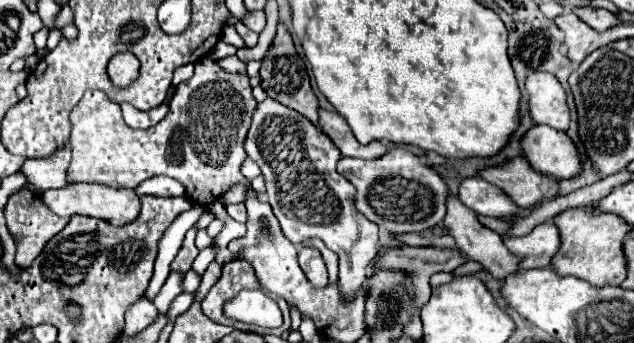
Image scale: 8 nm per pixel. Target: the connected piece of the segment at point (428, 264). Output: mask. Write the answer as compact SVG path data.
M446 235L441 237L433 236L433 245L429 247L410 247L410 245L400 245L400 247L382 247L374 259L374 267L378 269L398 269L398 271L408 271L408 273L416 273L416 277L412 277L412 285L416 285L416 309L420 309L428 297L431 296L432 288L430 286L430 277L438 271L454 271L456 267L464 265L468 259L464 257L464 253L458 247L441 246L438 240L445 240Z

